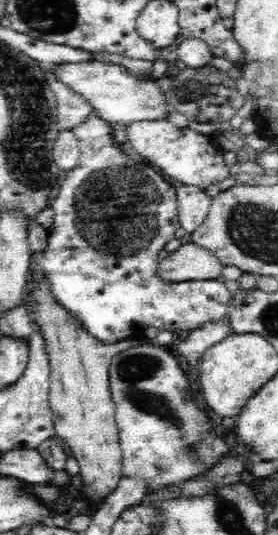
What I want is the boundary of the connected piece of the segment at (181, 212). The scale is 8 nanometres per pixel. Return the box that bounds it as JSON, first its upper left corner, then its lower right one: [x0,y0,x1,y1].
[177,184,212,236]

